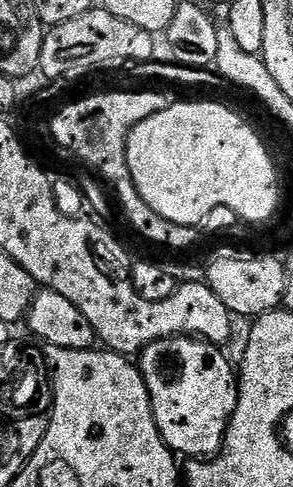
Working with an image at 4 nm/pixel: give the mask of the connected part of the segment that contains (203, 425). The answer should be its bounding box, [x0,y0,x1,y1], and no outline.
[136,336,238,458]

